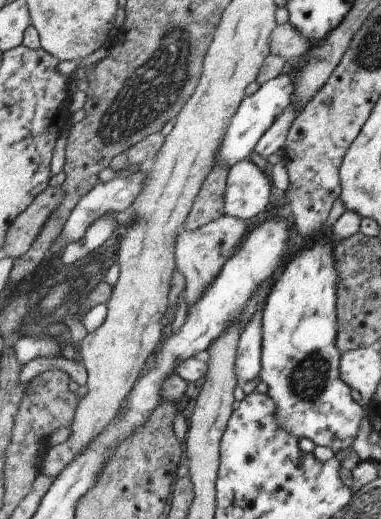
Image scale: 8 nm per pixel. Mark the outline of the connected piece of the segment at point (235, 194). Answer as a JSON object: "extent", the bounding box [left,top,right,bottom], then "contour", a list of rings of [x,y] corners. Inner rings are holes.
{"extent":[224,158,269,220],"contour":[[[244,158],[231,165],[227,174],[224,192],[225,215],[249,220],[257,216],[269,202],[269,180],[267,176]]]}

